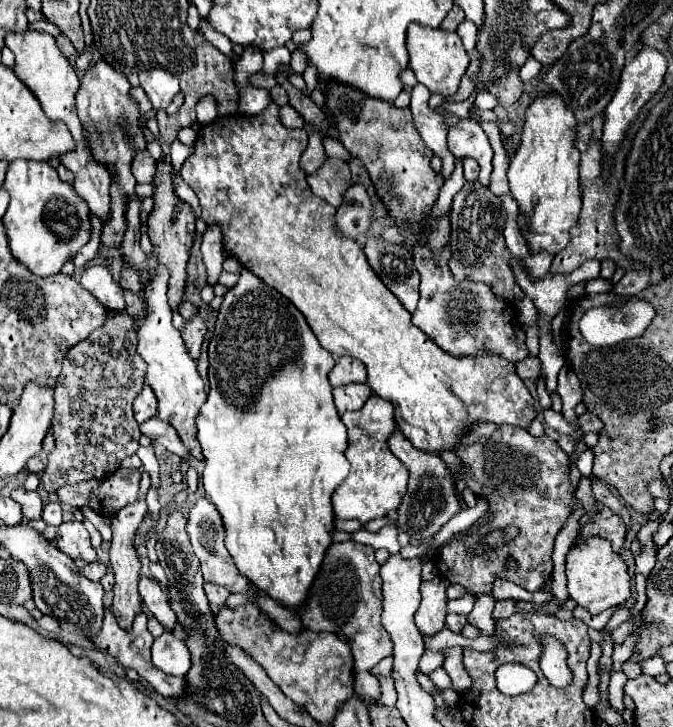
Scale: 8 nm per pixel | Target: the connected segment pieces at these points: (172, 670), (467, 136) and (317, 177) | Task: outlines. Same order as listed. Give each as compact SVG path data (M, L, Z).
M163 632L151 646L151 658L155 668L169 676L185 676L191 668L191 654L181 636Z
M461 120L455 126L449 128L447 134L447 148L455 158L471 156L479 162L480 173L478 181L484 186L489 186L491 170L491 160L493 160L493 150L487 140L487 134L475 120Z
M327 158L327 162L321 166L321 170L307 178L313 194L321 196L335 208L341 206L341 198L351 182L351 172L347 162L337 158Z

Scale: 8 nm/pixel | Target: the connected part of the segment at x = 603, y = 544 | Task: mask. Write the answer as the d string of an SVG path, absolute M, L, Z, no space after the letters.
M589 536L589 540L583 540L581 544L573 544L567 562L567 588L571 598L587 608L591 614L601 614L603 610L611 606L621 606L631 596L631 576L627 572L627 566L619 552L615 552L609 544L609 540L601 540L599 536Z

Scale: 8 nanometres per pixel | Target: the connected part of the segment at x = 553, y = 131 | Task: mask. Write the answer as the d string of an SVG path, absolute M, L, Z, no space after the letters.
M557 92L539 94L525 112L521 142L509 162L507 178L513 198L519 202L525 218L529 218L529 232L525 236L531 252L545 250L549 254L561 252L573 236L581 210L579 190L579 150L575 148L573 112L561 104Z

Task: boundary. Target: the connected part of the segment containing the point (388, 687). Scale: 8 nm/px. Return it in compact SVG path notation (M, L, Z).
M377 678L379 684L381 684L381 702L385 706L395 706L395 700L397 700L397 694L395 694L395 686L393 686L393 680L391 678Z

